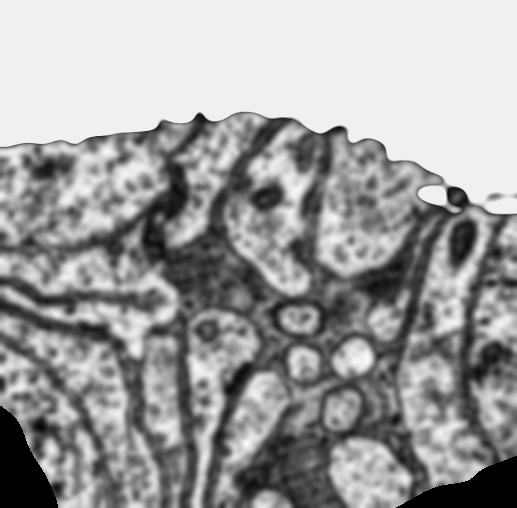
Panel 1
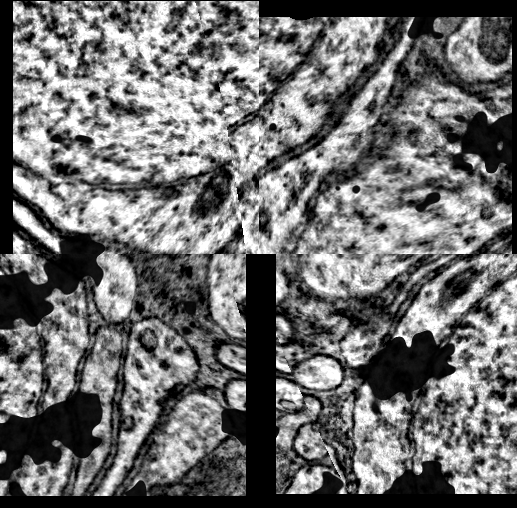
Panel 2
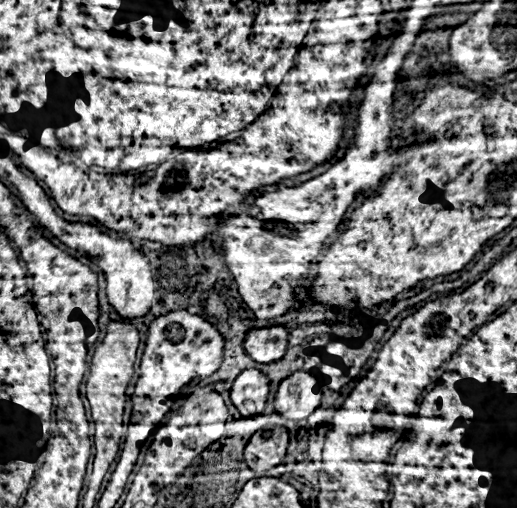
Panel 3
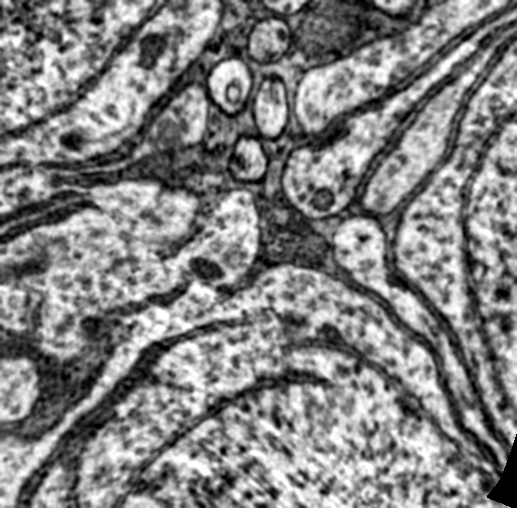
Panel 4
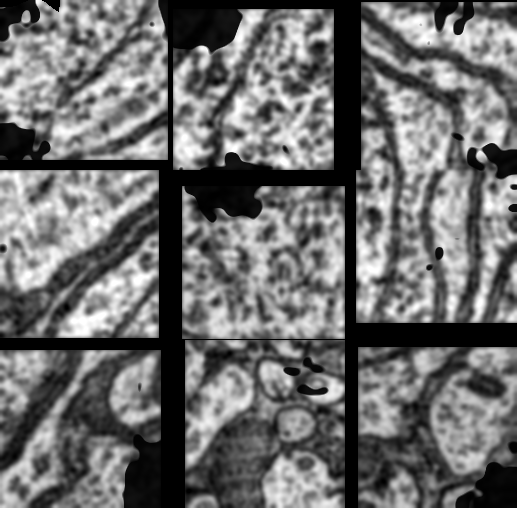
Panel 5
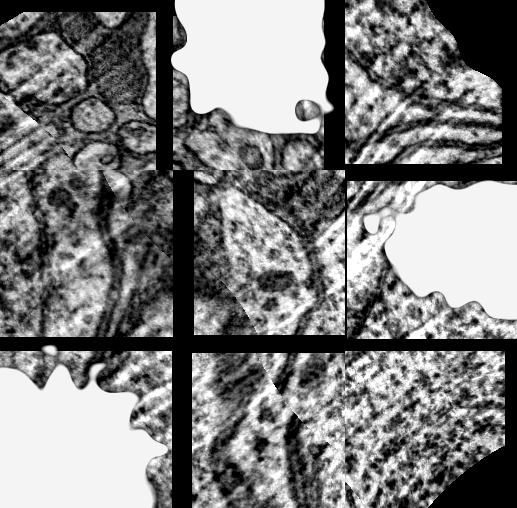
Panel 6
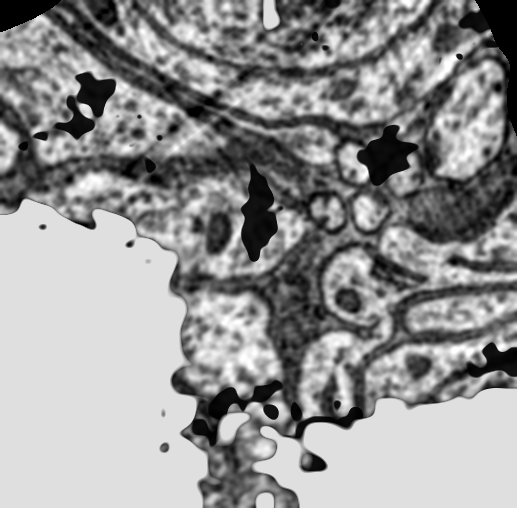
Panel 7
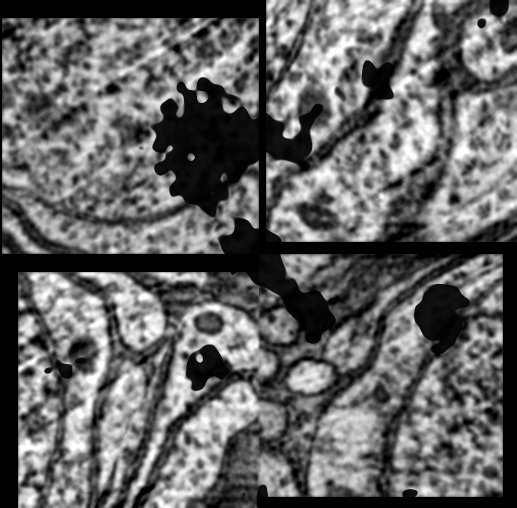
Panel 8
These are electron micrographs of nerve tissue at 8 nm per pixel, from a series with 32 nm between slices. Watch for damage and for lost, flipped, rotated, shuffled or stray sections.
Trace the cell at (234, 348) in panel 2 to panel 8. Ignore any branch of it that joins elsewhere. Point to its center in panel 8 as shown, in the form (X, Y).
(281, 327)

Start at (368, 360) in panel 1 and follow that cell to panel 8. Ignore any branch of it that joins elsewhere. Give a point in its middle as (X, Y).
(308, 378)

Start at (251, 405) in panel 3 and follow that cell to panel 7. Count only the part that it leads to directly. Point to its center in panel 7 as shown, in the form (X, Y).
(368, 209)

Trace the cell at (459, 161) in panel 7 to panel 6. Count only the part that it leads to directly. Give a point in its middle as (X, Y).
(42, 67)

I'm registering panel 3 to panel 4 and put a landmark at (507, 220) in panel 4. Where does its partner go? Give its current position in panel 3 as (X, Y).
(3, 342)

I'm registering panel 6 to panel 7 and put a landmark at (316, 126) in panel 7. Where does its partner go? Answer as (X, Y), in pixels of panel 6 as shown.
(109, 217)

